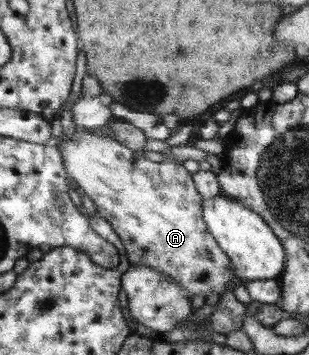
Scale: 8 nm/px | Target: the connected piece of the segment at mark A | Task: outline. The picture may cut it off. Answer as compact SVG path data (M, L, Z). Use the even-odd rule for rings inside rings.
M76 128L71 138L64 136L57 150L63 155L69 176L93 200L95 211L107 219L119 234L132 265L148 265L176 279L188 291L190 298L196 298L196 295L207 297L215 292L222 296L228 289L228 282L238 278L231 259L207 230L203 217L203 195L195 186L194 174L187 172L182 163L152 162L114 138L89 134L80 128Z

